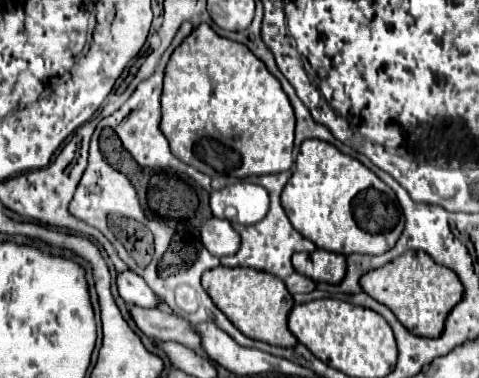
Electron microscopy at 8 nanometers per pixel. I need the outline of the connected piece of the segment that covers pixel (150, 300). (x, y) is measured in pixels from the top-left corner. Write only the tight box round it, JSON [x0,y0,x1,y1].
[118,271,158,307]

